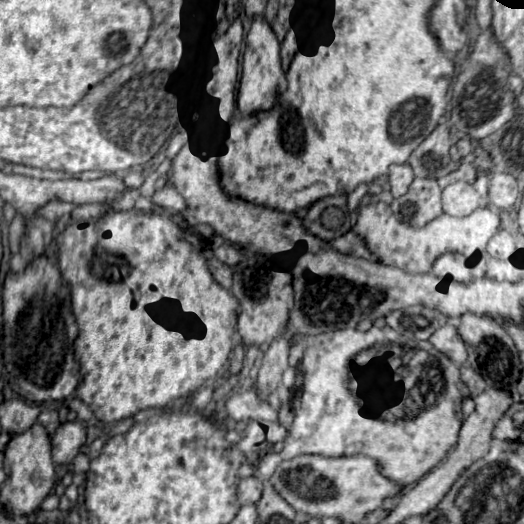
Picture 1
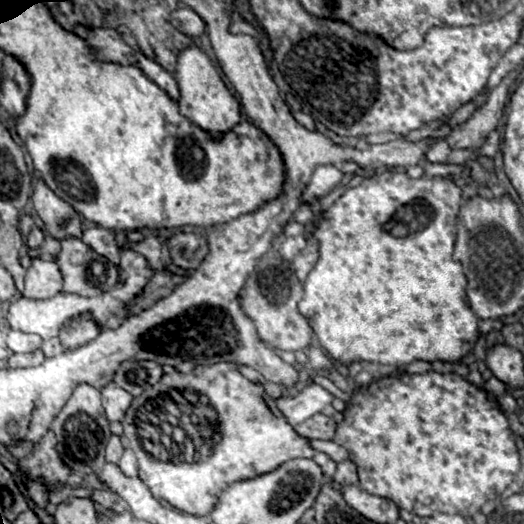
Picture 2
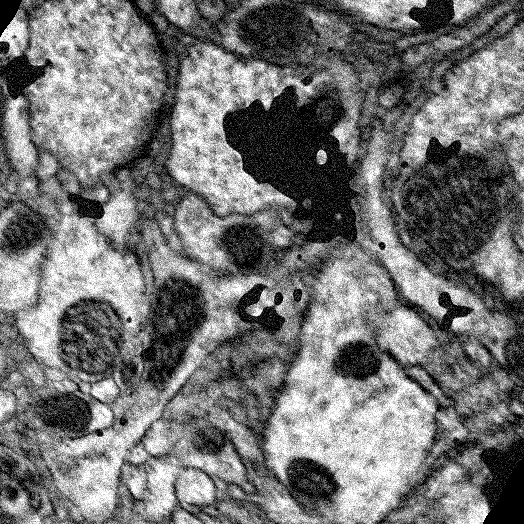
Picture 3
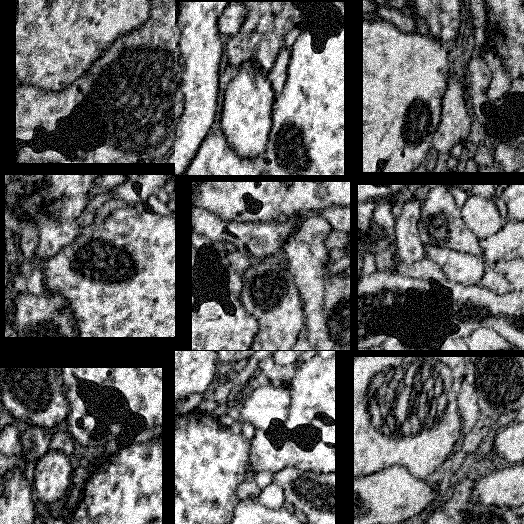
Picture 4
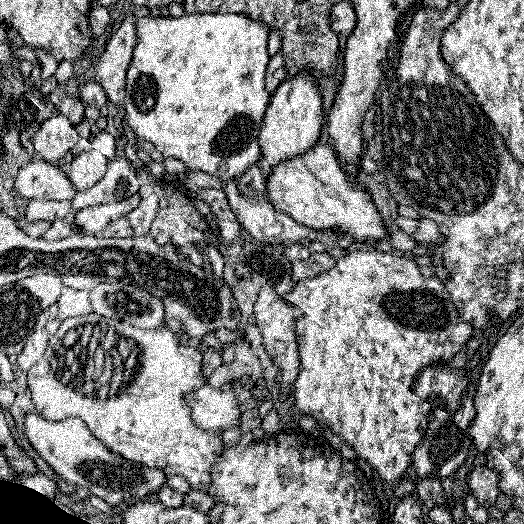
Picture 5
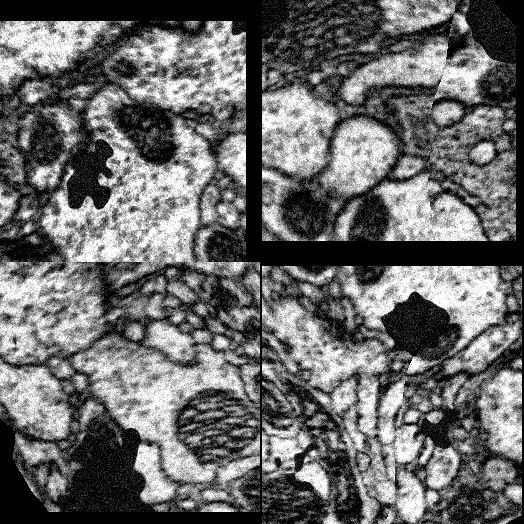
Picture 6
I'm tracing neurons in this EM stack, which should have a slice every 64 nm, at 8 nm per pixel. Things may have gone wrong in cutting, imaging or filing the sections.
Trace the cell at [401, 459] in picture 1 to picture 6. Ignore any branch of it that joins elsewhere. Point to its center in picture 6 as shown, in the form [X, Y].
[148, 395]

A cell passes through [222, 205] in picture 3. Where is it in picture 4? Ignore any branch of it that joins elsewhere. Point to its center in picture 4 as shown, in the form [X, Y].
[152, 320]

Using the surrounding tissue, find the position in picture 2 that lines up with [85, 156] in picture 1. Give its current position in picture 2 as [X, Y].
[399, 114]

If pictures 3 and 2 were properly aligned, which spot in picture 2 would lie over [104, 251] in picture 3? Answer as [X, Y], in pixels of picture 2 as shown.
[267, 417]

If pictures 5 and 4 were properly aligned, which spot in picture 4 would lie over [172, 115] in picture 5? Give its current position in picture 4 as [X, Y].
[381, 140]

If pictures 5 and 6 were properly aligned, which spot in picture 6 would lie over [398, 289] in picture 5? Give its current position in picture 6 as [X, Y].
[175, 146]

